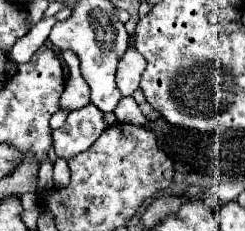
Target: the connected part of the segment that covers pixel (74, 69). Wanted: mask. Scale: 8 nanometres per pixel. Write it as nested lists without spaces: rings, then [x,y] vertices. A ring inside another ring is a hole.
[[[66,50],[62,57],[71,73],[66,80],[62,96],[60,96],[60,110],[78,110],[90,102],[90,90],[86,80],[80,72],[80,62],[74,52]]]

